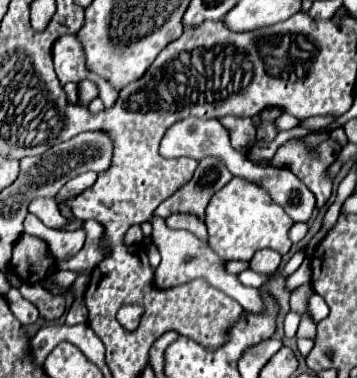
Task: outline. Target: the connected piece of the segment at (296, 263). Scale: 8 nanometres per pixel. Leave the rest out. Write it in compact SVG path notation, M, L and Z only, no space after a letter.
M305 246L302 249L297 250L297 252L291 256L291 260L287 262L287 266L283 268L283 274L287 274L287 276L289 276L289 274L293 274L293 272L295 272L295 270L301 266L301 262L303 262L305 258L306 248L307 247Z

